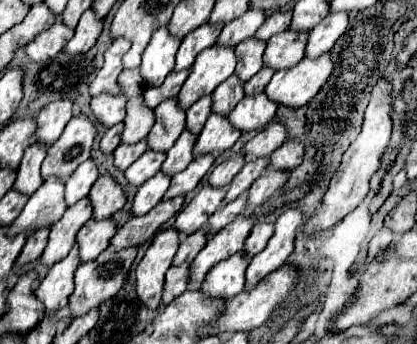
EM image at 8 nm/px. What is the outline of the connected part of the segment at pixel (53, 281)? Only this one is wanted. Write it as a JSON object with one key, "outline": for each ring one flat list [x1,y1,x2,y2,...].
{"outline":[[73,247,63,261,59,261,49,269,47,277,35,289,35,297,37,301,43,303,47,313,67,305,67,297,73,293,73,273,77,265,79,265,79,255,77,247]]}

